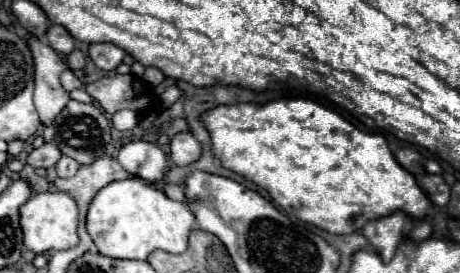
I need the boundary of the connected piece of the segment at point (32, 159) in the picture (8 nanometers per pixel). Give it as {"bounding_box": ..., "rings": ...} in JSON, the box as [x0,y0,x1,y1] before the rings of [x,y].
{"bounding_box":[27,143,61,169],"rings":[[[43,143],[39,149],[33,149],[29,153],[29,159],[27,163],[31,167],[43,167],[43,169],[49,169],[49,167],[55,167],[57,161],[61,159],[61,151],[55,143]]]}

